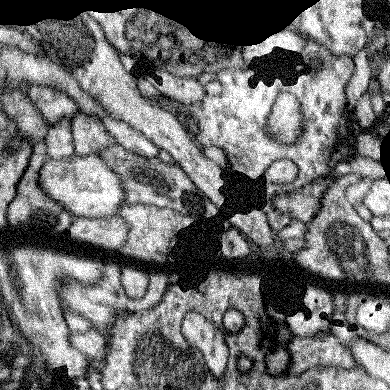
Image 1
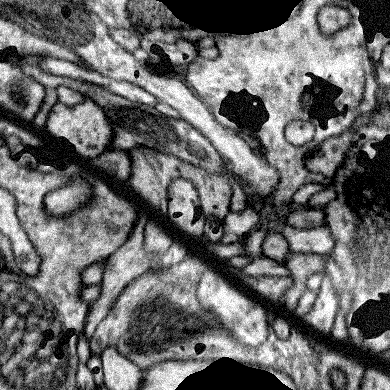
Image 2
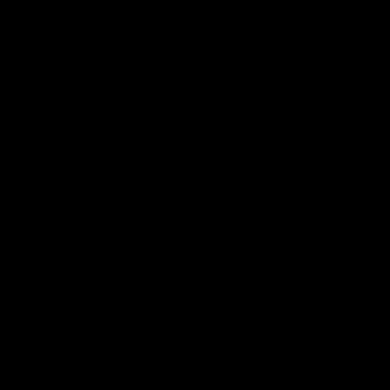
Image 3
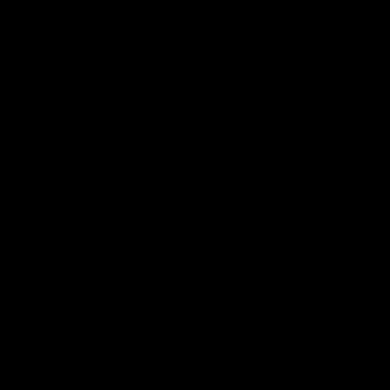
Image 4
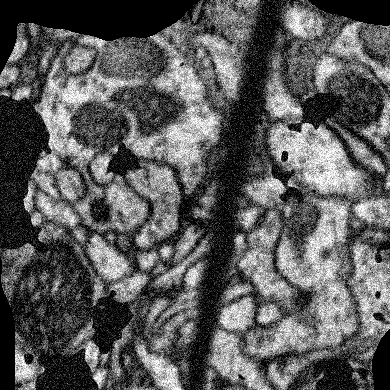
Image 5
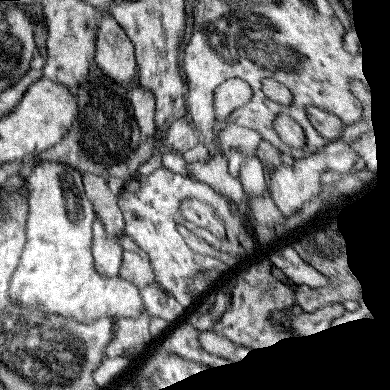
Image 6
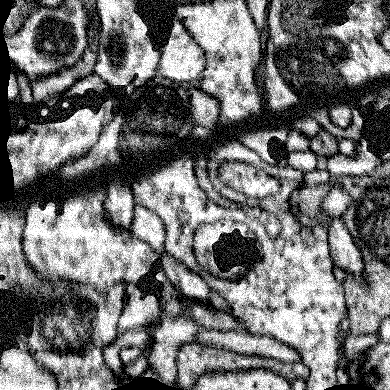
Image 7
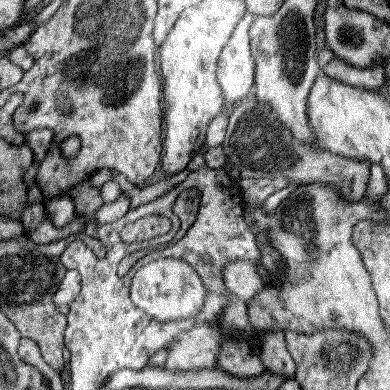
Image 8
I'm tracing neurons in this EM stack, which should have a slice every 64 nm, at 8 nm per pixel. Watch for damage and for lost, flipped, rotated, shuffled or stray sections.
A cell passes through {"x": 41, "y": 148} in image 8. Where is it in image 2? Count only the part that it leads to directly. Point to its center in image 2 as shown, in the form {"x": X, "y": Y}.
{"x": 331, "y": 155}

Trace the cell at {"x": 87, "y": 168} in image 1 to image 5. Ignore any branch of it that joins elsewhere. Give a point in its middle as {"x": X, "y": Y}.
{"x": 305, "y": 148}

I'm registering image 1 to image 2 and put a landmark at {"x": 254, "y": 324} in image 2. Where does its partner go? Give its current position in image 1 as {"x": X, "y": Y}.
{"x": 217, "y": 360}

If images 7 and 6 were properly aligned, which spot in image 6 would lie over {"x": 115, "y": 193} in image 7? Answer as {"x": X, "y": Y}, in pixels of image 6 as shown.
{"x": 104, "y": 247}

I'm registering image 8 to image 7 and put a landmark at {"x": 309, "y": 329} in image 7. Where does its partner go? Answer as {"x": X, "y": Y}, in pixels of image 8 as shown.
{"x": 94, "y": 358}

